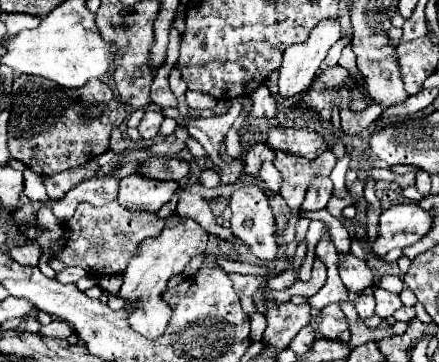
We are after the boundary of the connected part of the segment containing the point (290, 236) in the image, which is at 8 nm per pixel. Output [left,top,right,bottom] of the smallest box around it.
[273,151,337,243]

